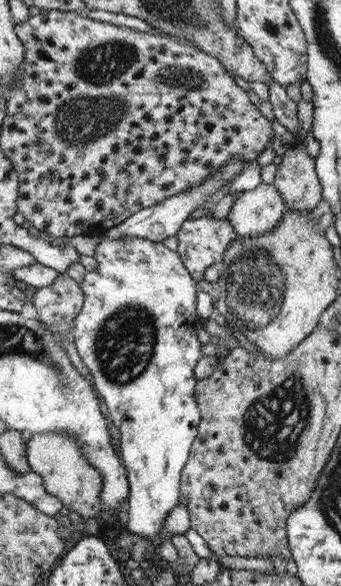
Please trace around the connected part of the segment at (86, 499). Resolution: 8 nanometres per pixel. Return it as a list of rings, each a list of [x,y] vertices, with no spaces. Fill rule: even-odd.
[[[48,432],[32,434],[26,442],[25,457],[30,471],[41,477],[43,487],[49,495],[57,498],[61,505],[69,511],[77,512],[81,519],[85,520],[99,516],[101,504],[99,504],[99,493],[101,493],[101,476],[89,462],[85,462],[78,440],[68,434],[59,432]]]

